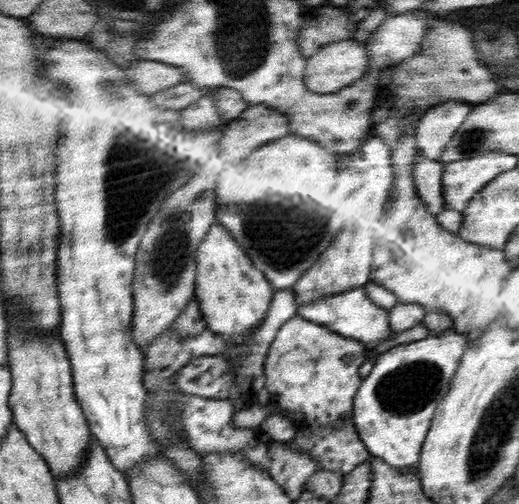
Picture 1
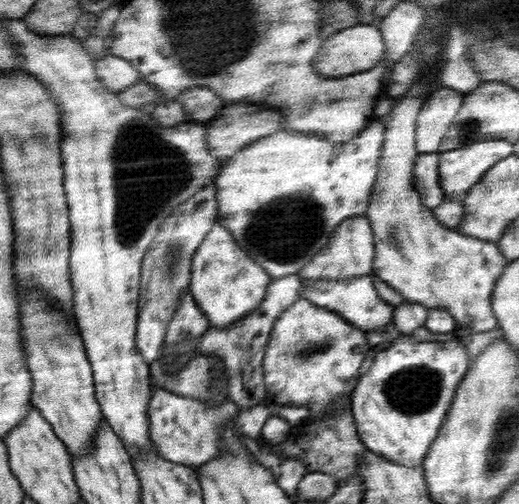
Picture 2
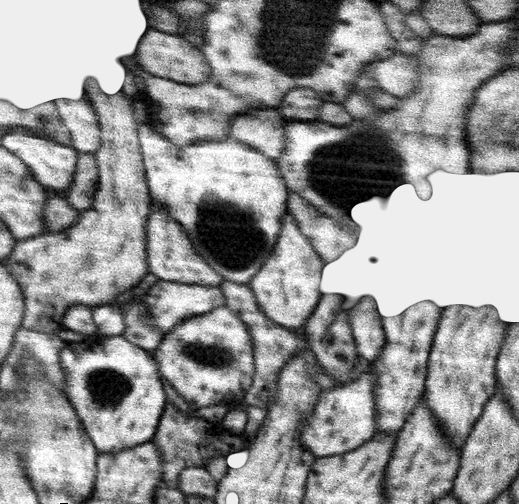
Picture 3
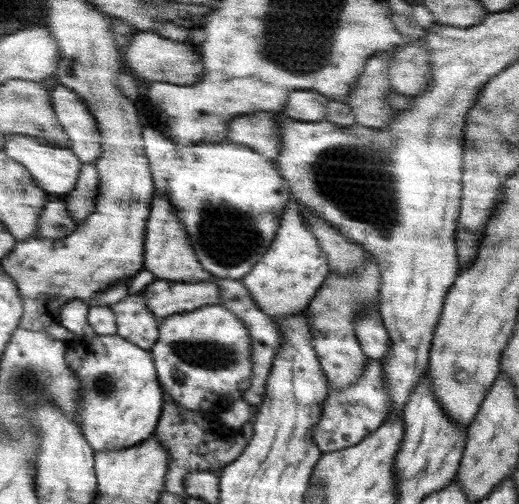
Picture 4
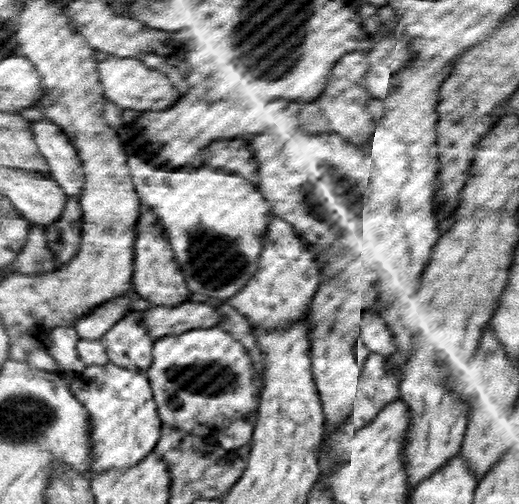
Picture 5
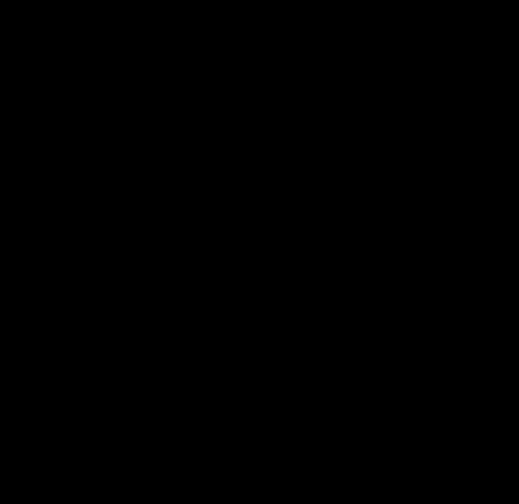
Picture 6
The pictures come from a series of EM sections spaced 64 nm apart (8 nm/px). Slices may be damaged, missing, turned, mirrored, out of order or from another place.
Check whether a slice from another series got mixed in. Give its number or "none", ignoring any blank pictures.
none

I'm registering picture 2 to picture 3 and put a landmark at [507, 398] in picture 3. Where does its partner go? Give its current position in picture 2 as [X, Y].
[18, 402]

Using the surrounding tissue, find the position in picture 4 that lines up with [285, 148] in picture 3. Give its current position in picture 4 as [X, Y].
[290, 149]

